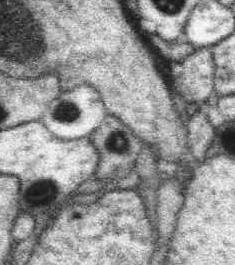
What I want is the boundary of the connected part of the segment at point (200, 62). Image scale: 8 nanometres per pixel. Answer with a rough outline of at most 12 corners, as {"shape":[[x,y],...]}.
{"shape":[[211,47],[196,49],[173,78],[188,105],[203,105],[214,92]]}

